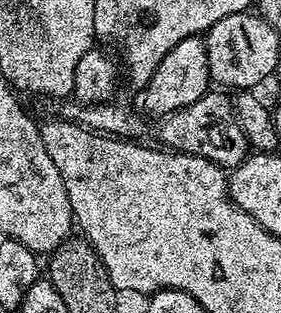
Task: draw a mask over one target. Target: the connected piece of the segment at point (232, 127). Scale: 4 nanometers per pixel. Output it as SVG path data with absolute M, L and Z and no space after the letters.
M208 91L204 97L197 99L197 103L172 113L162 114L158 118L159 126L155 129L156 135L164 142L161 143L168 150L177 153L192 153L209 159L215 165L222 165L227 171L240 165L249 155L249 146L247 136L243 134L235 118L232 98L230 96L227 98L226 95L228 96L223 91Z

